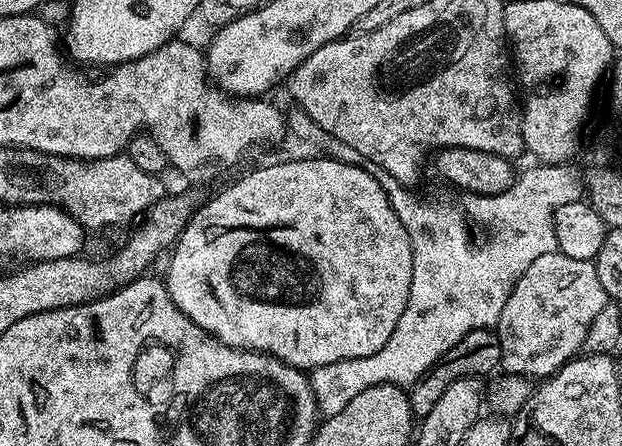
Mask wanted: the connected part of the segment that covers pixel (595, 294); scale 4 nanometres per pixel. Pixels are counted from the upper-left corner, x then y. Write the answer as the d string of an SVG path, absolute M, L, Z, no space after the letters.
M561 251L544 253L528 265L528 269L516 281L504 313L500 313L497 325L498 340L502 350L501 366L511 375L549 377L585 348L588 329L604 306L604 292L600 285L600 273L595 260L576 261Z

